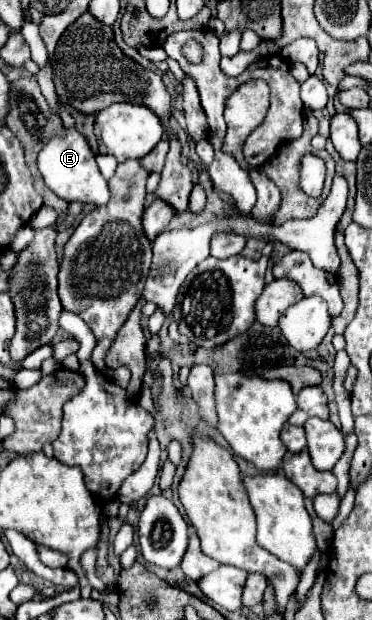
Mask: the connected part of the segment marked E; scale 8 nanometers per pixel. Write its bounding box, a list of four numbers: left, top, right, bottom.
[39,130,109,206]

